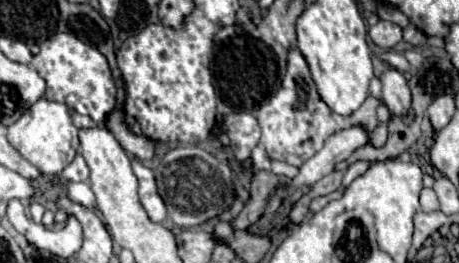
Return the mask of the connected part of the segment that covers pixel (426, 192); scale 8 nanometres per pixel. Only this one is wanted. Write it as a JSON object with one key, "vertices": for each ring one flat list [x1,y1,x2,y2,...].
{"vertices":[[423,188,421,190,421,196,419,196,419,208,423,212,433,212,433,210,439,210,439,200,435,196,435,192,431,188]]}

